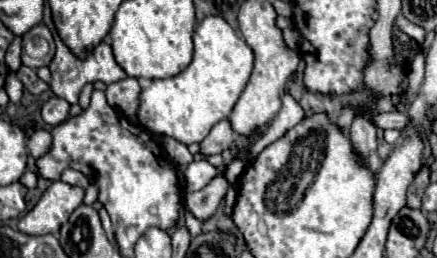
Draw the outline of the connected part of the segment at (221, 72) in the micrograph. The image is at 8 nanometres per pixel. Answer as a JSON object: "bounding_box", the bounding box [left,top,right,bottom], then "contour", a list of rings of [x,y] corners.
{"bounding_box":[138,16,254,144],"contour":[[[208,16],[204,18],[196,30],[194,30],[194,58],[186,70],[182,70],[178,76],[164,78],[164,80],[154,80],[148,88],[140,92],[140,106],[138,106],[138,120],[144,128],[170,136],[182,144],[192,144],[192,142],[202,142],[210,128],[218,122],[228,118],[232,112],[238,96],[242,94],[242,88],[246,86],[250,72],[254,66],[254,52],[252,48],[236,36],[232,26],[222,18],[222,16]]]}

